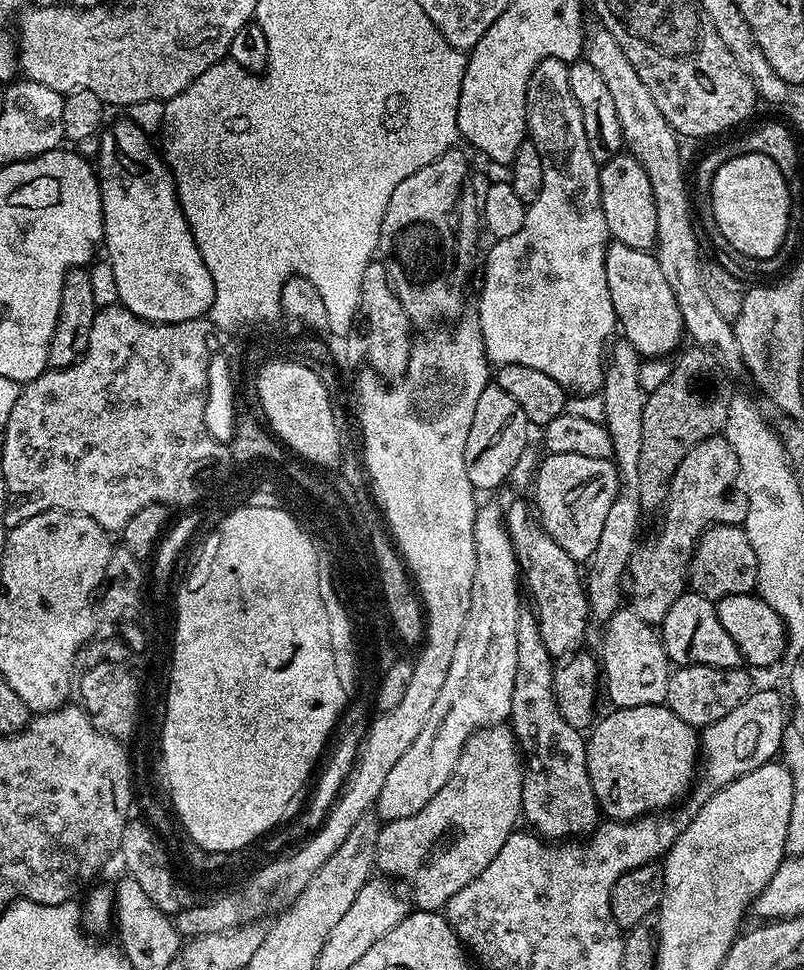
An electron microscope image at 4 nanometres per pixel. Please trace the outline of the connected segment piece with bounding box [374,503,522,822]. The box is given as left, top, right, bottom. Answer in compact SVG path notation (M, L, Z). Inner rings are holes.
M481 503L472 538L476 569L466 622L462 634L458 634L458 646L454 646L454 658L450 660L450 670L446 670L446 682L442 682L442 691L426 717L422 734L418 734L414 746L398 758L382 786L382 794L378 794L374 812L384 822L418 814L418 810L422 810L422 806L426 806L426 802L430 802L430 798L434 798L434 794L438 794L456 772L465 742L479 728L503 724L512 714L522 588L518 583L516 552L512 549L512 539L508 537L502 508Z

